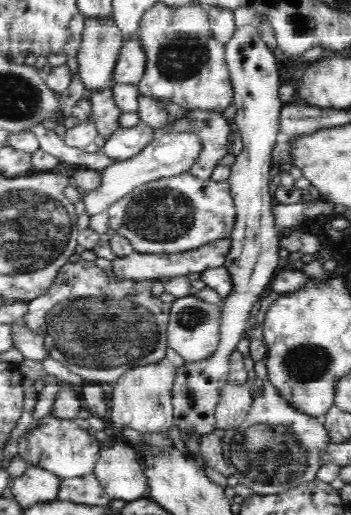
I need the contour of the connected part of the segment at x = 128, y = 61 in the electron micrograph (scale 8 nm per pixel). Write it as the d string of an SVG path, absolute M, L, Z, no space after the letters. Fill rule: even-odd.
M139 37L126 39L115 68L115 81L138 84L148 68L148 54Z

